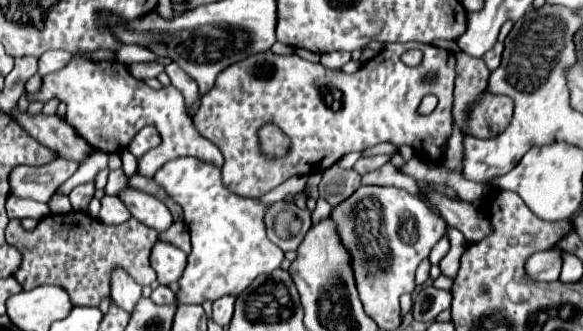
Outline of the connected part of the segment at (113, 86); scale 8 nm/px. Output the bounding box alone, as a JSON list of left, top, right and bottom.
[26,58,222,177]

